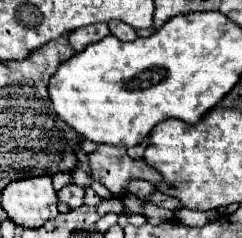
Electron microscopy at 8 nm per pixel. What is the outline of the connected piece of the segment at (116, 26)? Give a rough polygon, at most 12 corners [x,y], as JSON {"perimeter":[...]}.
{"perimeter":[[111,21],[109,29],[121,41],[135,41],[139,35],[123,21]]}

